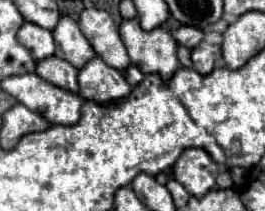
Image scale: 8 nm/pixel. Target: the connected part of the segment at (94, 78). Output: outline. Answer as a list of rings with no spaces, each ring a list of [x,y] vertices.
[[[99,56],[89,60],[85,68],[79,70],[79,96],[83,100],[97,100],[97,104],[111,104],[113,100],[123,100],[129,96],[131,86],[125,76],[107,66]]]

